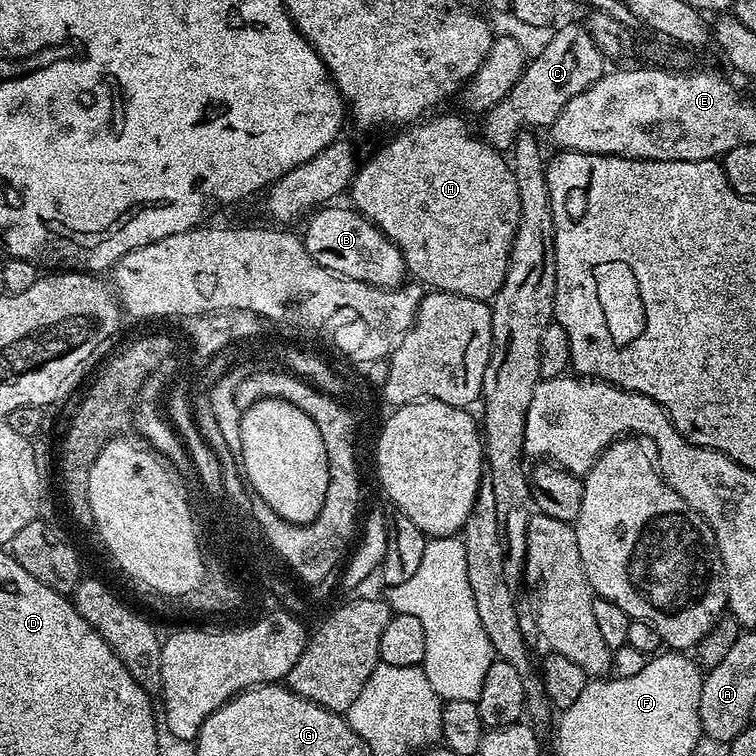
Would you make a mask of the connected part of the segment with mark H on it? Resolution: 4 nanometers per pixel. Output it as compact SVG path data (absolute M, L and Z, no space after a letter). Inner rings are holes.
M432 116L425 124L416 124L405 132L397 134L393 140L388 140L368 161L361 163L356 169L356 176L350 185L351 207L360 212L371 224L382 232L398 248L404 259L404 267L412 272L421 285L441 292L462 294L466 298L474 298L485 302L491 301L498 294L502 282L506 278L508 259L512 253L512 243L520 221L520 202L518 200L518 185L514 182L512 165L495 148L489 146L479 135L472 136L468 124L460 116Z

